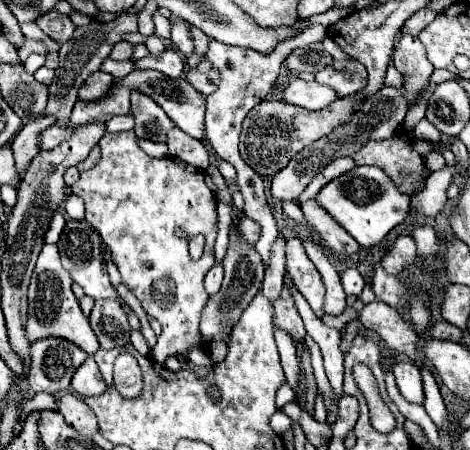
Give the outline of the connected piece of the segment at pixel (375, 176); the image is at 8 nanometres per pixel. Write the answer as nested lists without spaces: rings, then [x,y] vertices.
[[[354,167],[326,183],[316,195],[316,203],[326,209],[332,219],[336,219],[336,223],[348,231],[362,247],[372,247],[406,219],[410,209],[410,195],[396,191],[394,183],[384,175],[382,169]]]

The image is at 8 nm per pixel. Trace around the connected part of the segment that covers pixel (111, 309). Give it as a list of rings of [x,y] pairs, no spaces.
[[[98,299],[90,313],[90,325],[98,335],[102,349],[126,345],[130,341],[130,325],[120,303],[114,299]]]

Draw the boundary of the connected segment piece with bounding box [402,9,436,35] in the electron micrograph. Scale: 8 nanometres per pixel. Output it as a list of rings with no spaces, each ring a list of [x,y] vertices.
[[[420,9],[420,11],[416,11],[406,23],[404,23],[404,27],[402,27],[402,33],[410,33],[410,35],[418,35],[432,19],[436,17],[436,13],[432,13],[432,11],[428,11],[428,9]]]

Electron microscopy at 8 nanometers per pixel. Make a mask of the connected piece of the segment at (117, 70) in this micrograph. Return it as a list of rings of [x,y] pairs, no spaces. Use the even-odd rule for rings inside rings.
[[[104,61],[104,63],[102,63],[102,69],[104,69],[106,73],[110,73],[112,77],[124,77],[124,75],[130,73],[134,67],[132,67],[132,63],[128,63],[128,61]]]

